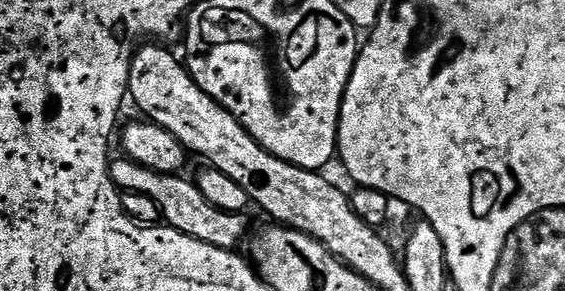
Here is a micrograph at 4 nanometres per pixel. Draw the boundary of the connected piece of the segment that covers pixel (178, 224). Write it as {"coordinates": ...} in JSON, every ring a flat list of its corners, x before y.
{"coordinates":[[124,155,118,157,118,161,116,158,109,163,109,174,118,190,121,193,138,193,147,195,147,199,155,199,155,203,159,203,162,218,170,229,177,229,183,235,191,235,191,239,211,243,211,247,231,250,236,250,237,244,245,236,246,238,250,236,248,216,245,213,232,213,215,207,215,203,211,203,207,195,199,191,196,180,189,178,188,181,185,175,175,173,151,171,151,167,143,167,138,161,132,161,129,157]]}

